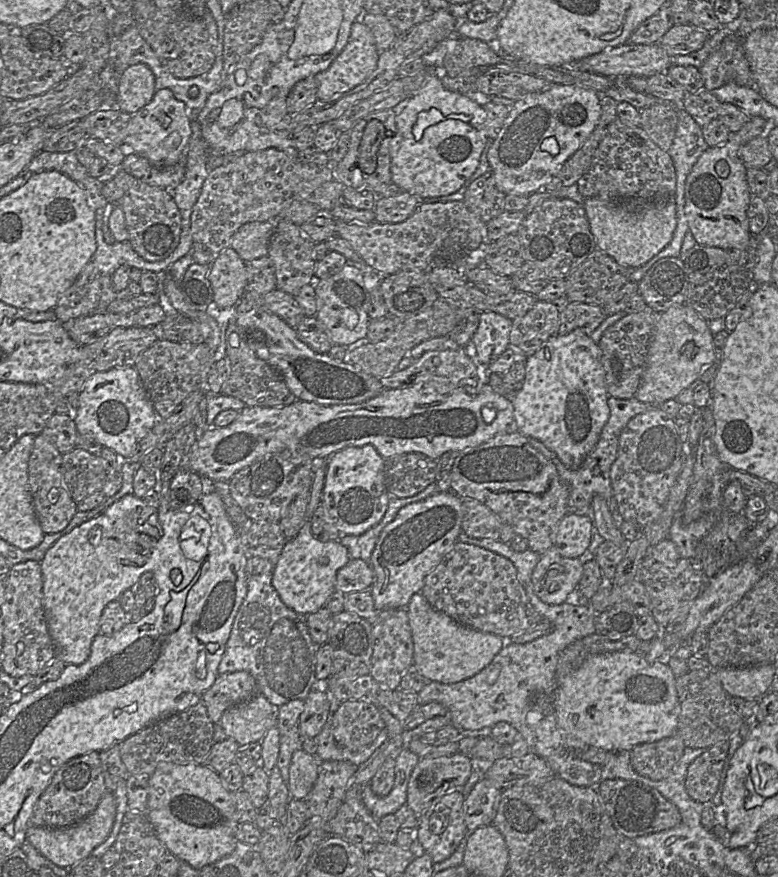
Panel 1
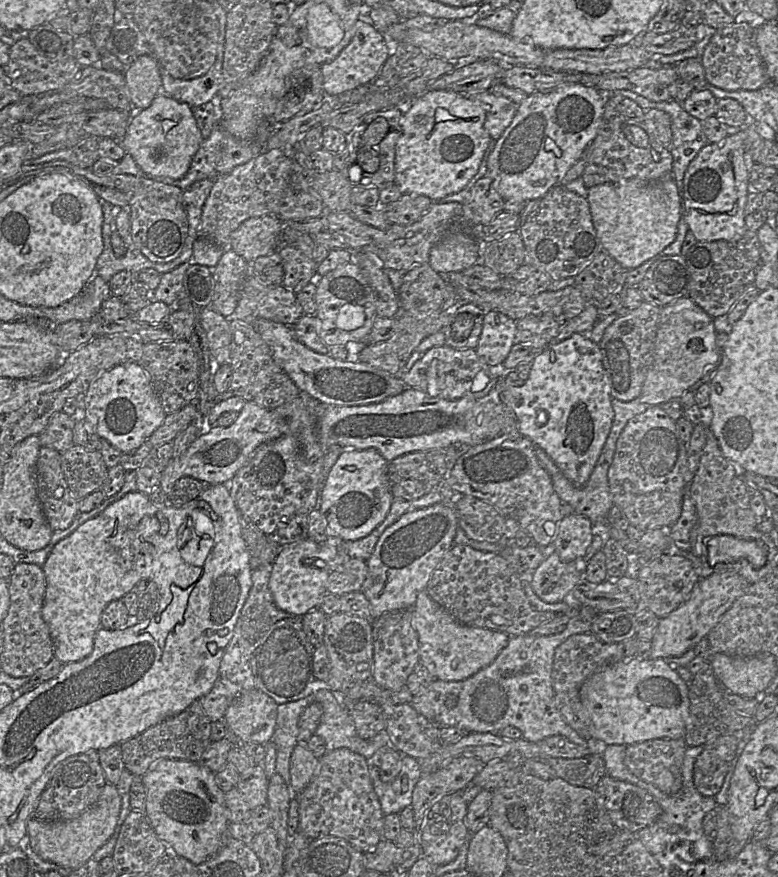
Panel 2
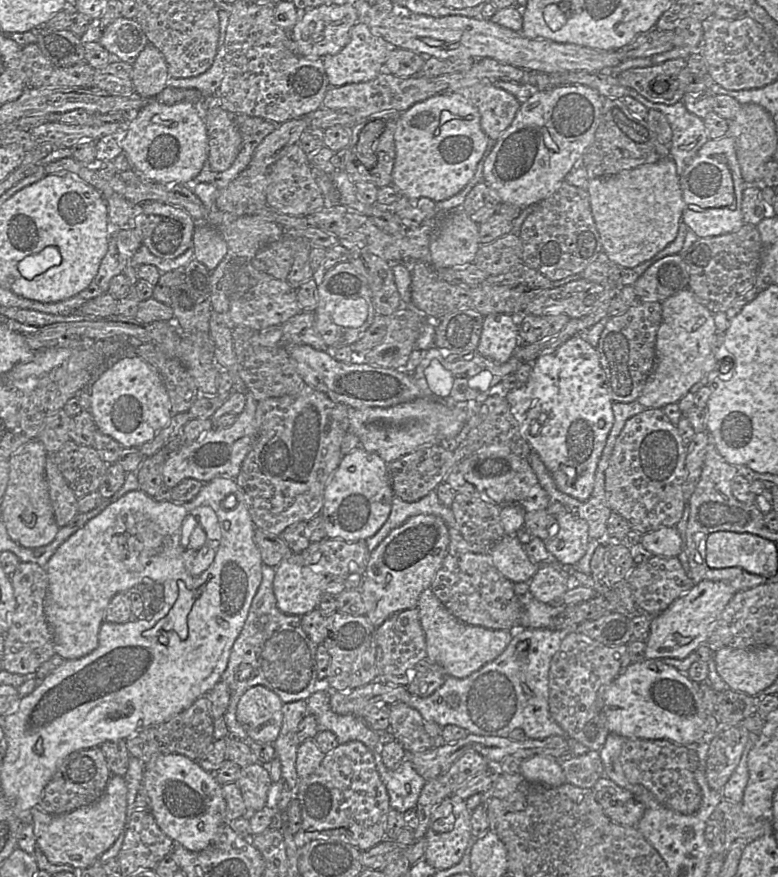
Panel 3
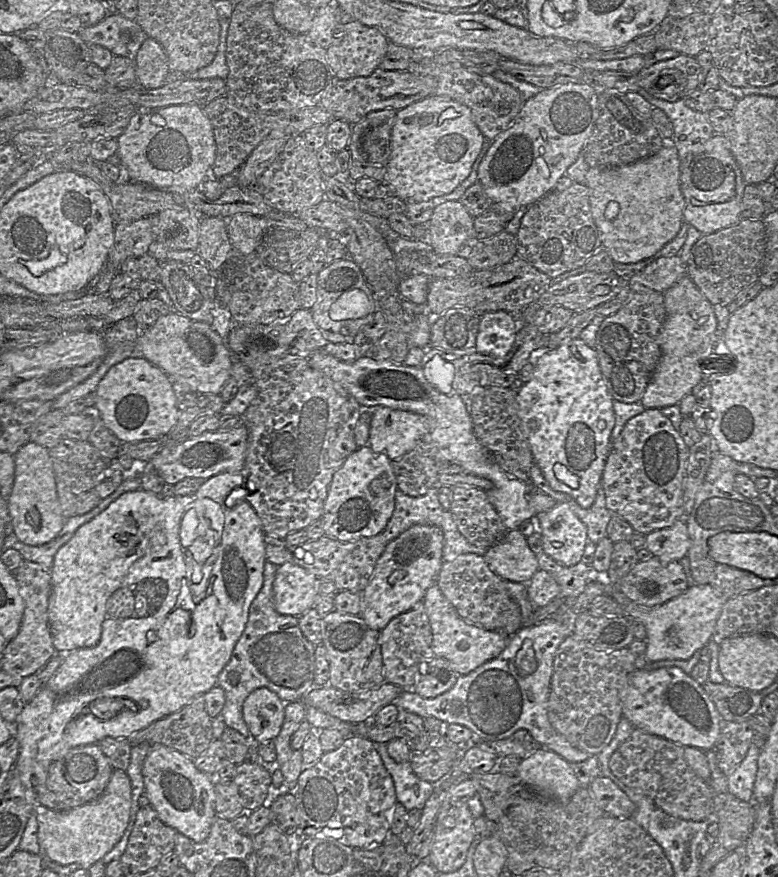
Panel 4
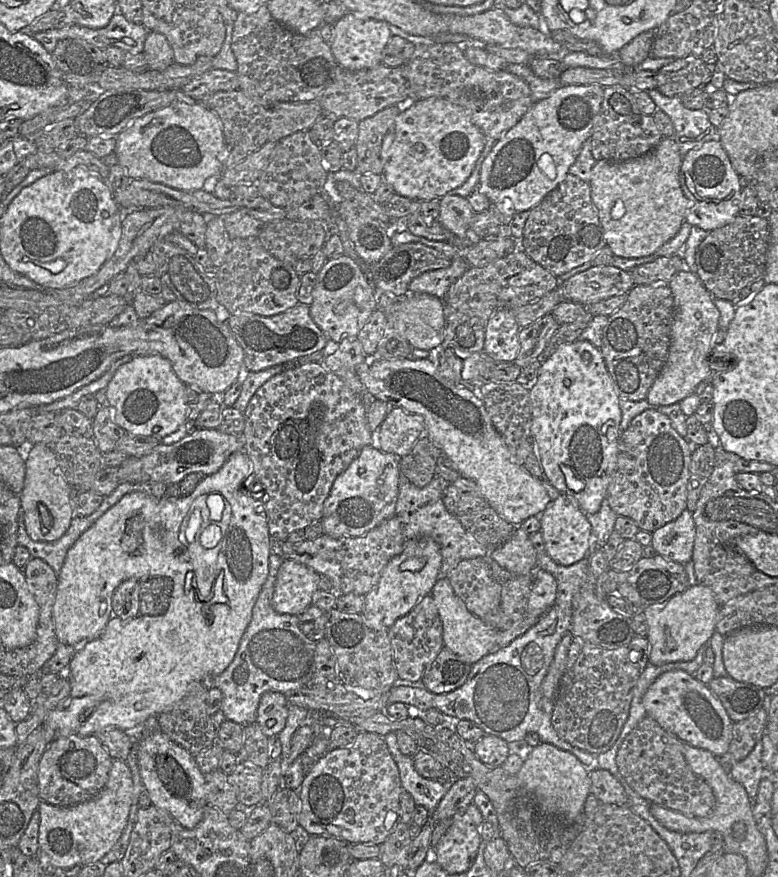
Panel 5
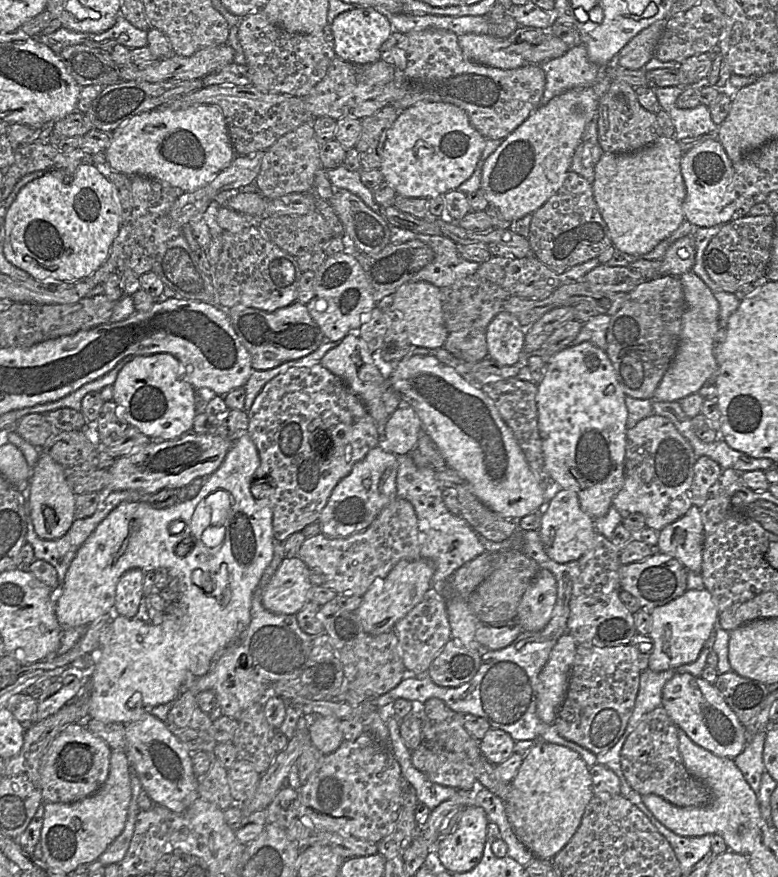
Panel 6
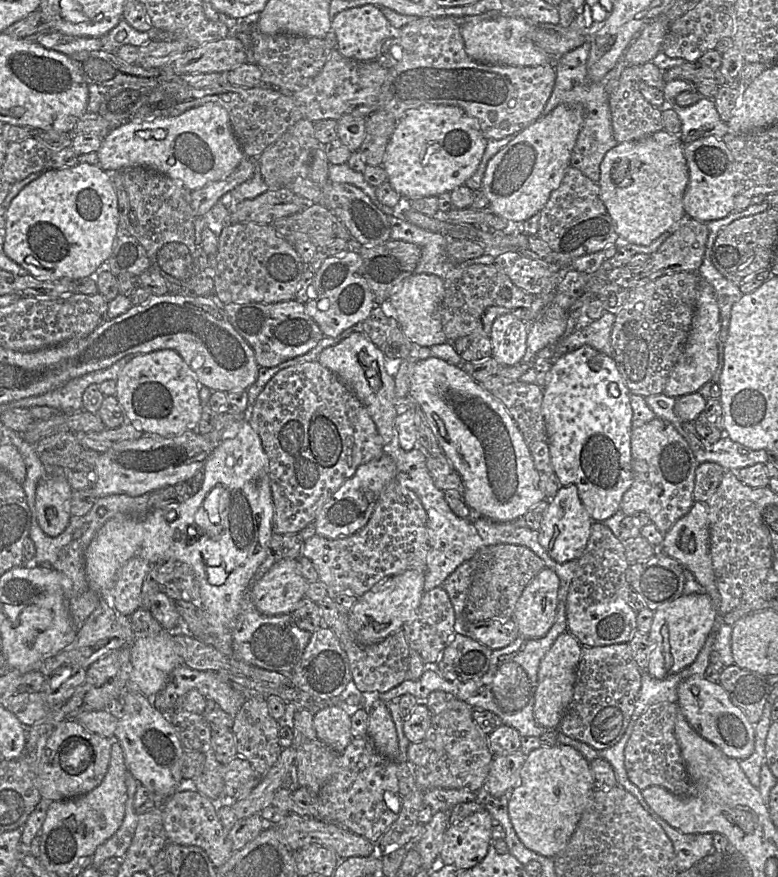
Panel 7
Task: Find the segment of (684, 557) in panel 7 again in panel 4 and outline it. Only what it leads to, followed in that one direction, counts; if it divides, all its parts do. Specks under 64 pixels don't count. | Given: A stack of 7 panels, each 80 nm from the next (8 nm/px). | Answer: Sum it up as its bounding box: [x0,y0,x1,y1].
[646,518,690,562]

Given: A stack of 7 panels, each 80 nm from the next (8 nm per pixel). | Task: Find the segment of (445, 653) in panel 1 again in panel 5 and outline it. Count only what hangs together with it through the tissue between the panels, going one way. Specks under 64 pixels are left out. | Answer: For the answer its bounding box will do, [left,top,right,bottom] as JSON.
[430,577,499,665]

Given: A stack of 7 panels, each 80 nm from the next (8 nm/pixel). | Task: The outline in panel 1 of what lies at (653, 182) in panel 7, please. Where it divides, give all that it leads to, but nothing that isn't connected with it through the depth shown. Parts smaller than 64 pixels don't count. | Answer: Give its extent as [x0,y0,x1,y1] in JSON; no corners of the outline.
[584,198,677,268]

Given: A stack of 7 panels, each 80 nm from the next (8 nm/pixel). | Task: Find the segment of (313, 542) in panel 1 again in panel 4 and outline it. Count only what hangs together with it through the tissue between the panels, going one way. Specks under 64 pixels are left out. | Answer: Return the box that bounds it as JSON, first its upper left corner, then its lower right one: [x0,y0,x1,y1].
[273,562,317,616]

